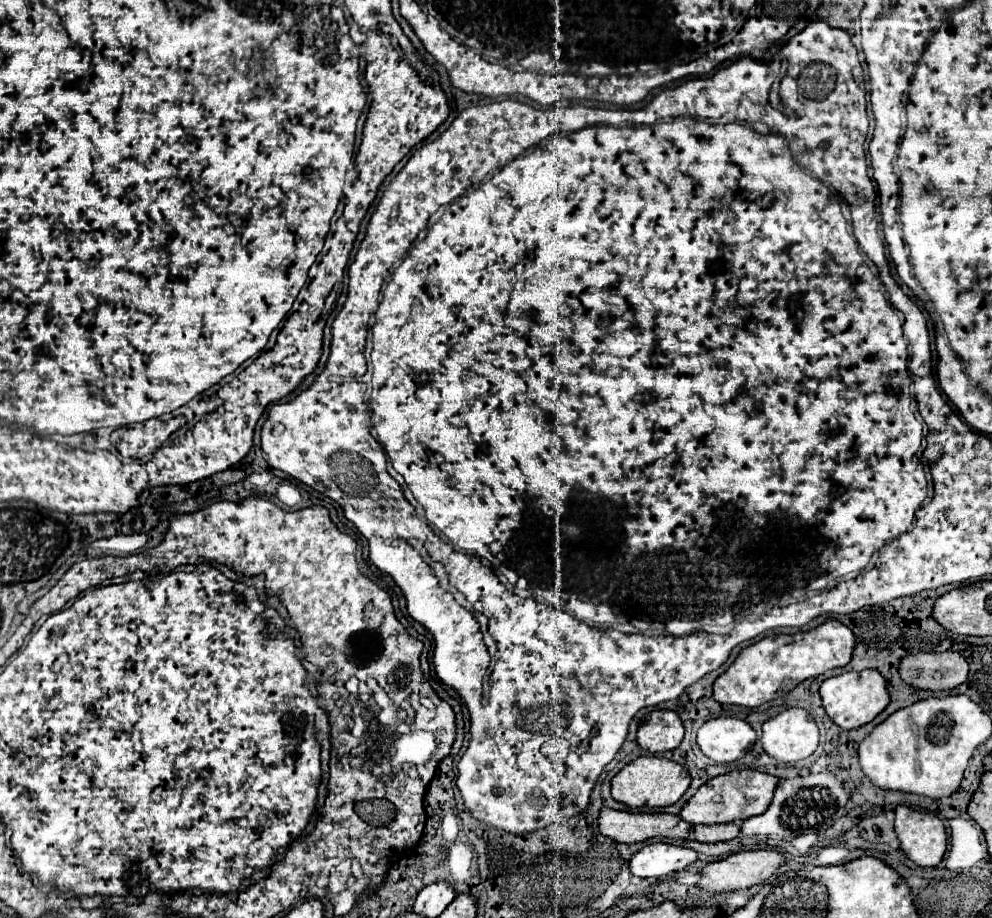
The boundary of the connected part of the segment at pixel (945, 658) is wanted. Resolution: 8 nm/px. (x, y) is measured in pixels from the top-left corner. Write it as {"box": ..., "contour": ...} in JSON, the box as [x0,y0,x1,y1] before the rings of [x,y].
{"box":[900,652,968,690],"contour":[[[958,652],[910,654],[900,660],[900,678],[922,690],[952,690],[968,676],[968,662]]]}

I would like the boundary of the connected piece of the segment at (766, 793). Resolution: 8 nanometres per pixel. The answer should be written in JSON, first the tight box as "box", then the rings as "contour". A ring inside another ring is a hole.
{"box":[680,770,778,824],"contour":[[[734,770],[722,774],[708,780],[704,786],[700,786],[696,794],[686,802],[680,816],[690,824],[726,824],[726,822],[758,816],[768,808],[776,784],[778,784],[776,776],[758,770],[740,770],[740,772]]]}

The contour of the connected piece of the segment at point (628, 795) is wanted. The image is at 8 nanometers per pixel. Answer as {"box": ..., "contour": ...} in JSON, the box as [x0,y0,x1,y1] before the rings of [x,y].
{"box":[612,756,690,808],"contour":[[[640,756],[634,762],[626,764],[614,778],[612,778],[612,798],[630,806],[630,808],[664,808],[682,798],[682,794],[690,786],[690,774],[684,766],[658,758],[658,756]]]}

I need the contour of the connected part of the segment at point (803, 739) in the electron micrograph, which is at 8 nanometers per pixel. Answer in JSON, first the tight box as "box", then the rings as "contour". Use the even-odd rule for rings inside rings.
{"box":[762,708,818,764],"contour":[[[786,708],[762,724],[764,752],[786,764],[808,758],[818,746],[818,726],[804,708]]]}

